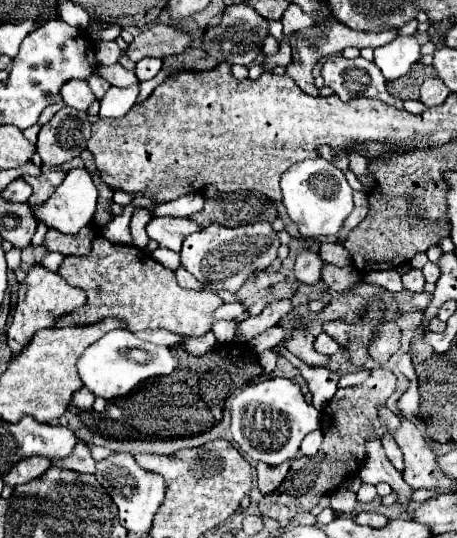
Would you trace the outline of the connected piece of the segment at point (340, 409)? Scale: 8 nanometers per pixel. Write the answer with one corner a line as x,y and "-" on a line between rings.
384,368
372,370
368,380
360,386
354,388
342,388
334,394
334,398
324,406
322,412
322,432
324,432
324,442
322,448
316,456
306,458
300,456
292,460
290,472
284,478
284,484
268,496
264,496
258,504
262,516
274,518
278,522
286,522
302,512
310,512
316,506
316,500
320,496
328,496
342,488
342,484
352,478
360,466
366,460
366,442
372,434
372,424
378,424
379,428
373,431
381,438
387,433
387,427
381,422
378,408
386,405
388,398
394,392
396,386
396,376

